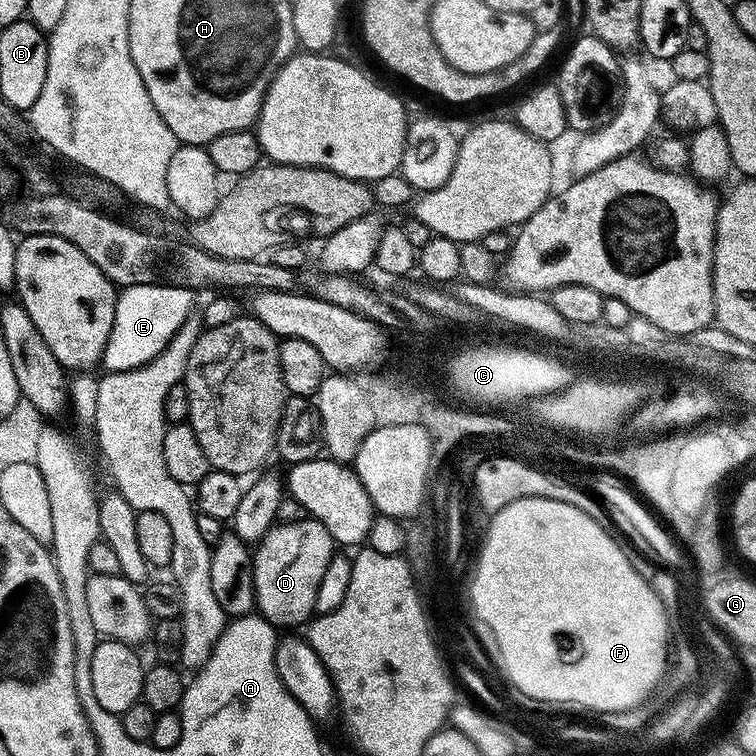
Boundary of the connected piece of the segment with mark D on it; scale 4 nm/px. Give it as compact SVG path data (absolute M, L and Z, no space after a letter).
M307 518L292 524L277 523L252 552L256 612L280 630L292 630L295 624L311 621L316 612L318 585L333 555L334 541L322 522Z

